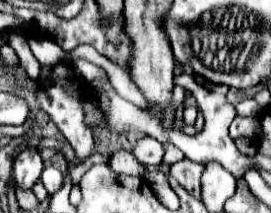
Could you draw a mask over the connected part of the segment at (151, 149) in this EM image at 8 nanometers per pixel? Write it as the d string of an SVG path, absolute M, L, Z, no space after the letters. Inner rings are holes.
M151 137L139 139L137 145L135 145L135 149L133 149L133 155L135 155L143 165L147 165L147 167L151 167L151 165L161 165L163 153L165 153L163 145L161 145L159 141L151 139Z

